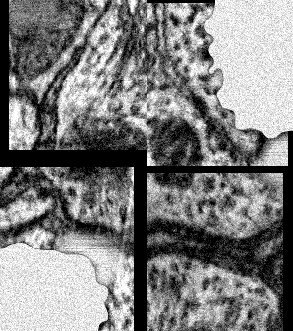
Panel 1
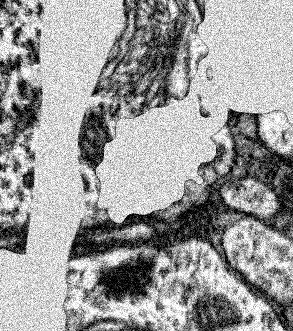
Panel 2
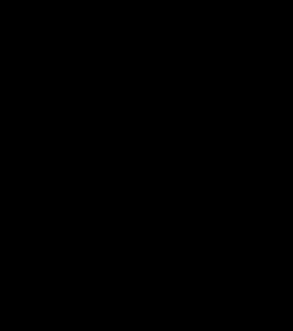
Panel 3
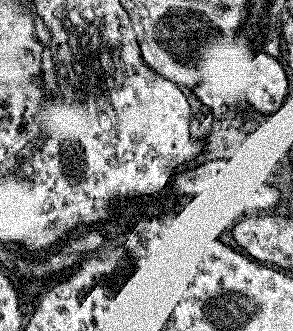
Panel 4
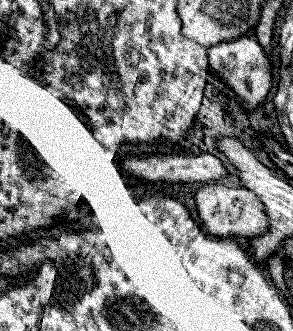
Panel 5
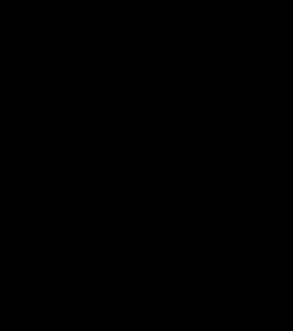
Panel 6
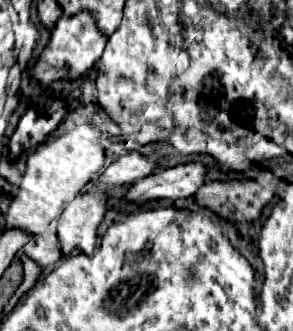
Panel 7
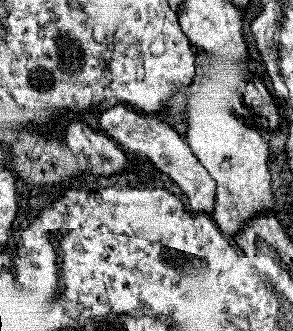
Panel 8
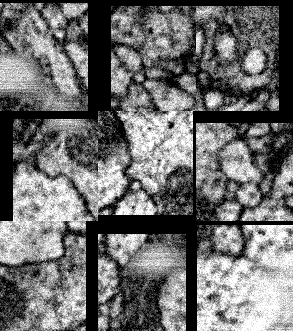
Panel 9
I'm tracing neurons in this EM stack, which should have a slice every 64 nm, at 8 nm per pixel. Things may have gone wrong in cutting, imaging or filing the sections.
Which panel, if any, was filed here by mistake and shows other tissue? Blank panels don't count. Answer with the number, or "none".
9

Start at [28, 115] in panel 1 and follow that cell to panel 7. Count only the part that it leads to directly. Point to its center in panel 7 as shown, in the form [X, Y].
[77, 42]

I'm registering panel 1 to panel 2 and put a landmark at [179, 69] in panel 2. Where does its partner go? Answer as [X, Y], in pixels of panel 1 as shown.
[123, 52]

